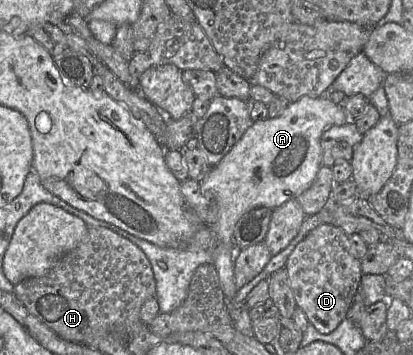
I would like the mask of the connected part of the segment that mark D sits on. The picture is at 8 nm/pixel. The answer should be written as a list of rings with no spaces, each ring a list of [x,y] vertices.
[[[320,224],[289,255],[285,269],[296,306],[322,334],[332,332],[346,317],[363,275],[361,260],[350,251],[348,235],[331,224]]]

